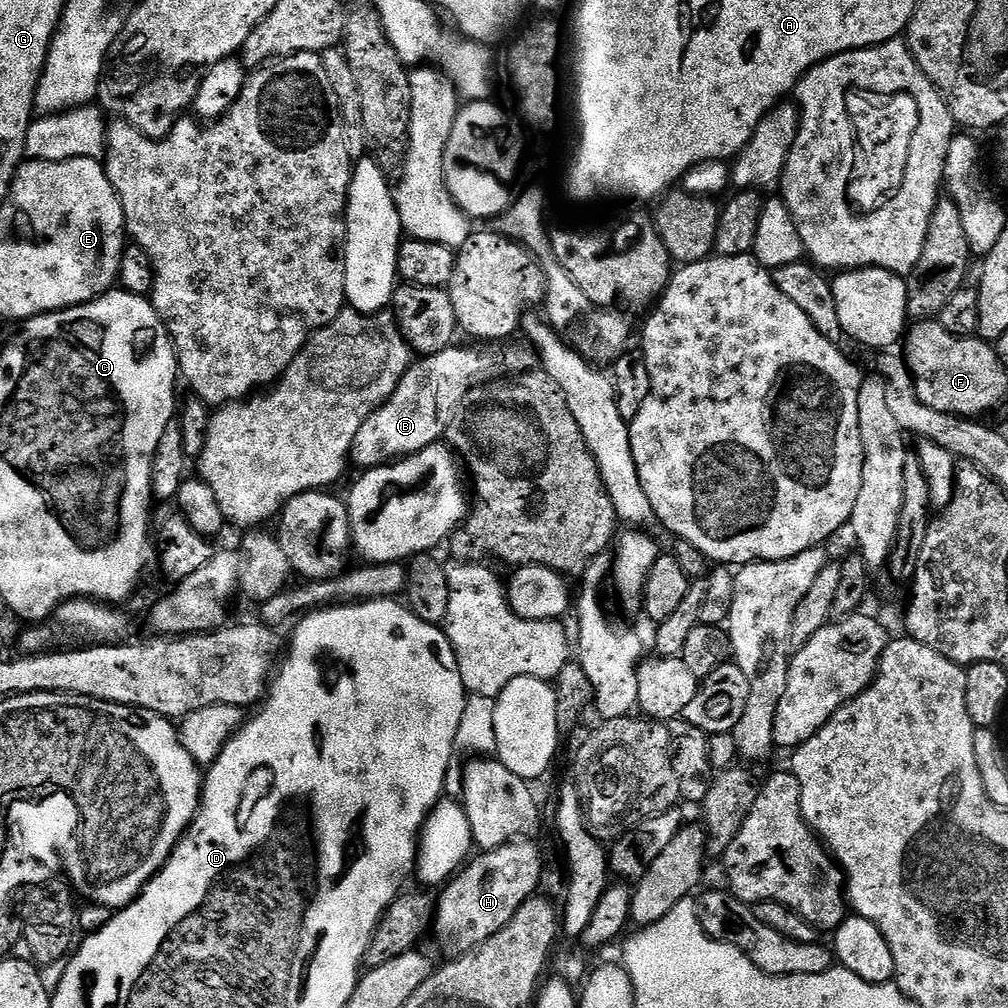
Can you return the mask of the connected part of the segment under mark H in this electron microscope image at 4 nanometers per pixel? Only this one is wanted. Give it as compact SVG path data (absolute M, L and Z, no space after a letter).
M523 838L481 851L477 860L469 859L443 885L444 893L434 904L434 920L436 916L436 940L445 957L455 958L498 934L498 930L518 914L518 906L537 895L544 860L536 842L532 838Z

